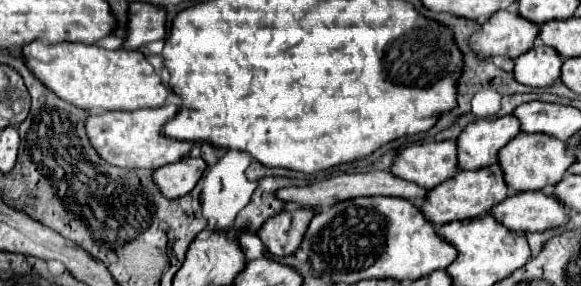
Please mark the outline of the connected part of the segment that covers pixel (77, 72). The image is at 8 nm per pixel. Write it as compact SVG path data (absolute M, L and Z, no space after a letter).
M32 42L22 48L32 72L50 86L62 100L88 110L138 110L158 108L172 96L170 86L162 82L146 54L140 50L106 50L100 46L86 46L80 42L42 44Z

